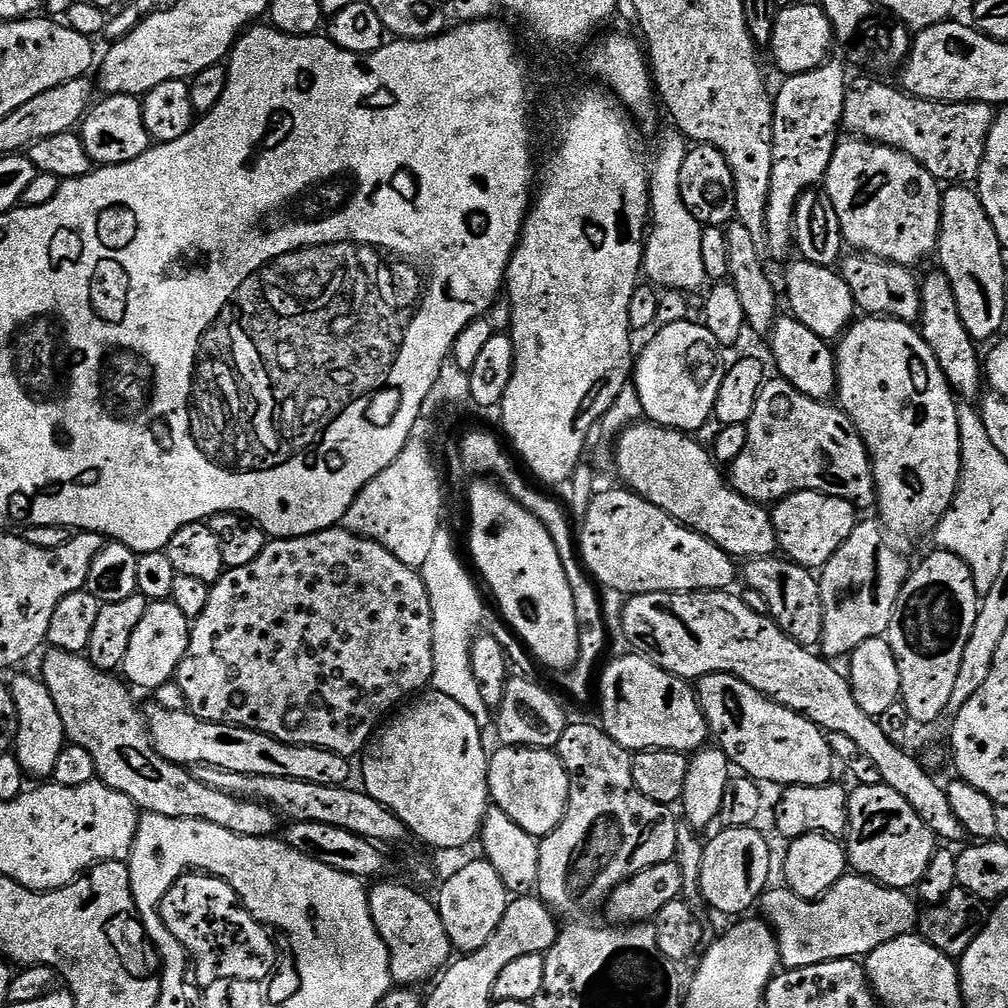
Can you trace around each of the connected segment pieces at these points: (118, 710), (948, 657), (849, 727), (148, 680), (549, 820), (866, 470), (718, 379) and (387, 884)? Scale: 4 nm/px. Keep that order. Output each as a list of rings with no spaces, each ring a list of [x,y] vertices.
[[[49,647],[47,651],[43,653],[44,665],[38,669],[39,675],[50,690],[54,704],[58,706],[58,714],[62,714],[65,737],[71,743],[90,750],[96,762],[97,777],[102,783],[126,794],[134,801],[137,808],[145,813],[153,812],[159,816],[169,816],[179,820],[205,820],[214,826],[222,826],[234,834],[243,836],[271,837],[275,833],[272,831],[276,828],[278,816],[267,804],[252,798],[231,796],[222,790],[215,789],[214,786],[202,782],[187,767],[170,763],[156,749],[145,713],[143,711],[140,713],[140,708],[132,697],[133,689],[119,675],[95,668],[87,655],[79,652],[67,652],[54,647]]]
[[[932,550],[917,568],[915,565],[909,571],[886,633],[898,660],[900,695],[909,721],[932,724],[949,711],[950,694],[954,694],[962,653],[966,651],[966,642],[970,642],[981,599],[971,570],[953,552]]]
[[[728,590],[718,592],[655,592],[654,594],[642,594],[641,596],[629,596],[623,602],[624,613],[620,616],[620,624],[628,635],[628,640],[633,644],[633,649],[639,650],[648,659],[653,660],[660,668],[681,676],[689,682],[699,681],[701,676],[709,676],[715,672],[734,674],[742,678],[754,690],[758,690],[764,696],[777,700],[779,704],[800,712],[808,720],[813,720],[825,733],[837,732],[845,736],[856,747],[855,751],[861,756],[870,758],[874,766],[878,766],[878,774],[886,786],[898,790],[910,806],[930,826],[937,837],[944,842],[956,842],[966,836],[963,825],[952,812],[950,798],[945,785],[935,780],[933,773],[925,768],[919,759],[911,756],[908,748],[900,748],[882,730],[877,717],[866,714],[862,706],[856,701],[856,695],[852,693],[852,685],[849,677],[844,676],[835,668],[835,663],[829,662],[823,655],[817,654],[811,648],[804,648],[777,626],[775,620],[763,611],[755,612],[744,600],[739,600]]]
[[[157,600],[149,603],[142,622],[138,622],[134,635],[130,637],[130,647],[126,650],[122,676],[133,689],[160,688],[173,683],[176,671],[188,650],[190,622],[182,610],[171,600]]]
[[[500,746],[497,749],[497,752],[491,753],[488,762],[488,791],[491,803],[506,814],[510,814],[510,818],[514,818],[514,822],[518,822],[518,826],[522,826],[526,834],[537,838],[548,836],[562,822],[564,811],[568,808],[570,782],[563,762],[551,748]]]
[[[775,379],[765,383],[754,406],[754,414],[748,419],[746,446],[730,465],[732,487],[748,500],[765,506],[795,492],[821,492],[848,500],[860,510],[873,507],[876,504],[876,475],[872,472],[872,458],[848,413],[835,403],[815,400],[802,394],[789,380]]]
[[[694,320],[671,322],[663,325],[658,331],[660,332],[645,346],[641,356],[639,353],[632,375],[644,416],[662,428],[674,429],[685,434],[695,433],[715,413],[718,392],[721,390],[722,378],[726,371],[721,344],[706,325],[700,322],[696,324]]]
[[[381,879],[368,888],[370,914],[388,947],[393,985],[420,986],[416,984],[439,977],[453,959],[454,949],[446,934],[446,926],[442,926],[439,907],[410,885],[388,879]]]

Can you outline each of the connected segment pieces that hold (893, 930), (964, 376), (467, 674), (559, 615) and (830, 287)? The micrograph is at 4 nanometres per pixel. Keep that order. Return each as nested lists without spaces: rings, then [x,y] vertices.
[[[846,874],[825,896],[819,900],[798,898],[787,886],[769,887],[758,901],[763,919],[772,925],[776,941],[780,947],[780,962],[785,969],[805,968],[821,964],[827,960],[855,960],[866,958],[878,946],[899,936],[915,933],[918,928],[917,901],[911,900],[909,893],[902,888],[887,888],[885,884],[874,881],[869,876]]]
[[[935,271],[928,277],[923,277],[920,286],[922,311],[920,311],[918,328],[924,341],[930,346],[930,350],[934,350],[934,358],[938,358],[938,366],[942,366],[949,384],[961,397],[964,395],[965,401],[972,402],[976,400],[974,399],[976,395],[977,397],[981,395],[982,356],[979,351],[976,353],[977,341],[973,340],[966,326],[962,326],[962,318],[958,314],[958,302],[954,298],[952,283],[943,271]]]
[[[441,530],[434,538],[434,547],[430,549],[430,555],[426,557],[422,569],[434,618],[434,674],[431,687],[446,694],[446,698],[454,698],[458,706],[470,710],[480,729],[488,730],[493,727],[494,716],[488,703],[482,698],[482,690],[478,690],[478,682],[474,682],[470,660],[472,644],[481,631],[480,623],[484,620],[484,600],[476,589],[477,581],[469,565],[465,564],[456,553],[456,544],[452,541],[451,534],[448,530]]]
[[[476,478],[468,492],[468,548],[479,579],[492,587],[496,604],[524,644],[548,668],[571,669],[580,657],[574,594],[550,530],[495,479]]]
[[[803,258],[794,260],[787,265],[788,273],[784,276],[784,284],[788,287],[788,304],[792,307],[789,308],[791,315],[824,340],[835,341],[848,331],[854,320],[852,315],[858,312],[850,286],[836,268],[811,264]]]

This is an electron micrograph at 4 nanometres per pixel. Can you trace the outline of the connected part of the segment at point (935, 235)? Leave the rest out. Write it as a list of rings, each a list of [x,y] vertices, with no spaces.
[[[863,138],[847,139],[837,143],[826,177],[826,191],[838,214],[845,245],[910,269],[915,269],[927,256],[935,257],[940,242],[941,185],[910,154]]]

